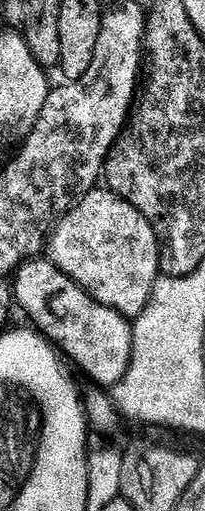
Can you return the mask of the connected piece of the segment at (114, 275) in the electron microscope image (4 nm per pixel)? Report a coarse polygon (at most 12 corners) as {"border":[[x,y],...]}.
{"border":[[111,188],[59,219],[51,261],[134,320],[162,243]]}

